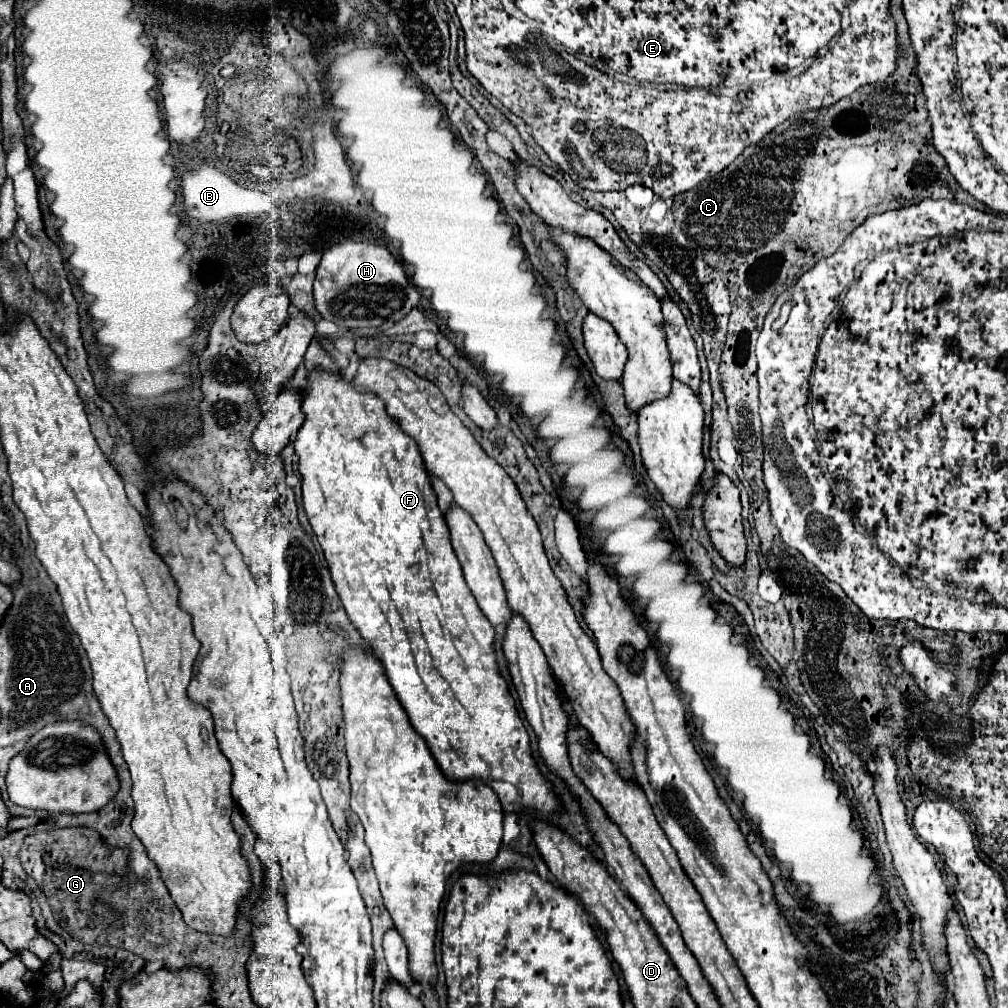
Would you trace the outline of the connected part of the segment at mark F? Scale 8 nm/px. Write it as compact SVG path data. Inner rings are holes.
M312 369L306 375L304 385L300 385L300 393L302 393L302 413L306 415L306 419L304 419L302 427L298 429L298 433L296 433L292 443L294 443L294 451L298 455L298 473L302 475L302 499L304 499L306 517L308 517L308 521L310 521L310 525L312 525L316 537L318 537L318 543L320 543L322 551L324 551L328 569L332 573L332 581L336 585L336 591L338 591L344 607L346 607L346 613L348 613L350 621L360 631L364 641L368 641L368 645L372 647L374 655L380 657L380 661L382 661L382 665L386 669L388 681L394 687L402 707L406 709L412 727L426 739L436 763L440 765L440 769L444 771L446 777L450 777L454 781L480 777L482 781L486 781L496 791L496 795L500 797L500 803L504 805L504 809L512 811L512 813L516 813L516 811L520 811L524 807L532 807L532 809L540 809L540 811L560 811L560 801L556 799L556 795L552 791L552 785L540 775L540 771L538 771L538 767L536 767L536 763L534 763L534 759L530 755L528 733L524 729L522 719L518 717L518 711L514 707L514 699L512 699L512 695L508 691L508 685L502 679L502 675L498 673L498 665L496 665L496 657L494 657L494 649L492 649L492 641L494 641L492 625L506 623L510 619L512 609L508 607L506 591L502 589L502 581L498 577L498 569L494 565L494 557L492 557L492 553L490 553L490 549L488 549L488 545L486 545L486 541L482 537L482 531L478 529L478 525L474 523L470 513L466 513L456 503L452 503L446 513L440 511L436 493L434 493L432 483L428 479L428 473L426 473L426 467L424 467L424 461L420 457L416 441L410 435L404 433L404 429L400 427L400 423L394 417L390 417L386 413L386 405L384 405L384 401L378 395L356 391L354 385L352 385L352 379L344 379L340 375L334 375L334 373L322 371L322 369Z

